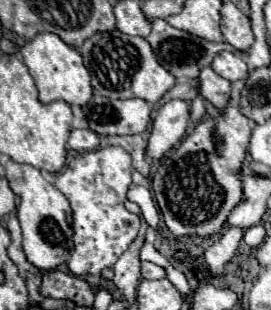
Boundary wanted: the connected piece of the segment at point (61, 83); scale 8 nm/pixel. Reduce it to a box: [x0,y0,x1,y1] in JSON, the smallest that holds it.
[20,32,92,106]

